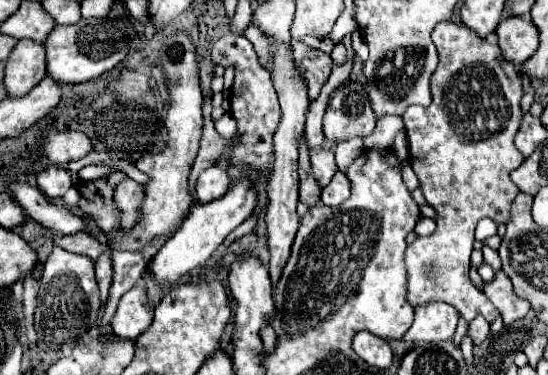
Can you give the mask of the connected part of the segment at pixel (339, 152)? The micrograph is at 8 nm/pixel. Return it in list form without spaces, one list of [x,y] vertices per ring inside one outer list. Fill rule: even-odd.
[[[358,137],[348,139],[348,141],[342,141],[342,143],[336,143],[334,153],[336,153],[338,169],[340,171],[346,171],[346,165],[350,165],[360,155],[360,151],[364,151],[364,143]]]

